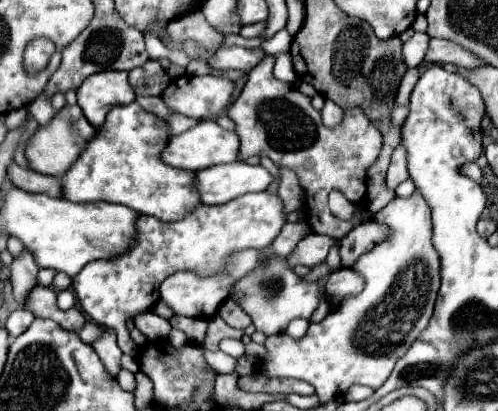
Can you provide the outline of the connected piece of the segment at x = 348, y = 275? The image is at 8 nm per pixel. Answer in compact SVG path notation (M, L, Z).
M342 267L328 275L326 295L328 295L328 299L332 299L332 303L338 303L340 299L344 299L344 295L360 293L362 287L364 287L364 281L360 281L360 275L356 275L348 267Z

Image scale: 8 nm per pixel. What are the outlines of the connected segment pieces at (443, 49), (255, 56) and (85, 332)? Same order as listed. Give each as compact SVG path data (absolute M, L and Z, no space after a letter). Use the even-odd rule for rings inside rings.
M430 39L424 61L438 63L438 65L454 63L454 65L462 65L462 67L482 67L480 59L476 59L470 51L464 51L462 47L456 47L454 43L444 41L444 39Z
M220 47L214 53L214 57L208 61L208 65L214 69L222 69L222 71L236 69L242 73L250 73L264 57L266 57L264 51L242 49L242 47Z
M86 323L86 327L78 333L80 335L80 339L82 341L86 341L86 343L94 343L100 335L102 335L102 327L100 325L96 325L96 323Z

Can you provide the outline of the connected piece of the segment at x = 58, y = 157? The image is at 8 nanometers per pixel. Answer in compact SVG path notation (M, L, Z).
M64 105L50 123L38 125L36 133L28 139L26 149L24 149L28 167L42 175L60 177L70 167L72 159L76 159L76 155L80 155L80 147L84 147L84 143L92 137L92 131L94 131L94 127L86 121L86 117L82 115L82 109L78 105Z

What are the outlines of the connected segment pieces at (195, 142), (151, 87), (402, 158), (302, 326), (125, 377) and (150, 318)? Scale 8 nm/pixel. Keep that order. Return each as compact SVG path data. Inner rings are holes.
M204 119L196 127L188 129L186 133L176 135L176 137L170 137L170 141L162 149L160 157L170 167L178 167L178 169L186 169L186 171L200 171L200 169L206 169L210 165L236 161L238 143L240 141L236 139L236 133L234 131L226 131L226 129L218 127L212 119ZM226 149L230 149L230 151L226 151ZM164 151L168 151L168 153L164 153Z
M148 61L138 69L130 71L130 85L136 95L162 95L164 87L170 83L170 77L164 73L158 61Z
M396 147L396 151L392 153L392 161L390 161L388 175L386 175L386 187L388 189L396 189L406 179L408 179L406 155L404 155L404 149L402 147Z
M295 319L288 325L286 333L294 339L300 339L306 334L309 323L309 320Z
M126 369L120 370L116 381L118 381L118 383L120 383L120 387L122 387L122 389L126 389L126 391L134 391L134 389L136 389L136 379L134 379L134 373L131 373Z
M148 311L148 313L144 313L144 315L138 315L136 319L134 319L134 327L138 329L138 331L142 331L150 341L160 341L160 339L166 339L168 337L168 333L170 333L170 323L168 323L168 319L162 319L162 317L158 317L156 313L152 313L152 311Z

